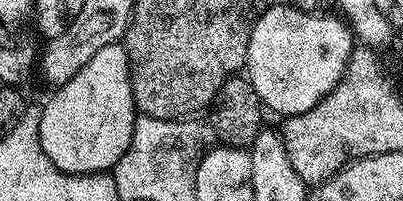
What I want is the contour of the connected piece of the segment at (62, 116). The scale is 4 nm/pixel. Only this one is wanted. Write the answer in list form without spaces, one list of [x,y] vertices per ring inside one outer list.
[[[120,42],[107,45],[79,69],[65,83],[56,88],[57,92],[40,108],[39,141],[44,153],[59,170],[69,175],[95,175],[112,172],[113,166],[127,153],[131,145],[133,130],[139,114],[137,102],[133,99],[133,85],[129,76],[129,58]]]

